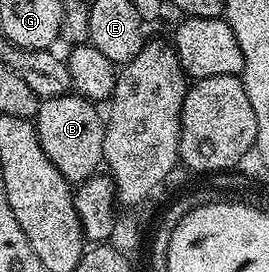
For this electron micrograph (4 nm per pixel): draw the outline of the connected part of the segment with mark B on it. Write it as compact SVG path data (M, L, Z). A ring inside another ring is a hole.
M69 91L60 97L46 97L39 102L39 109L34 118L36 134L42 151L62 171L70 183L79 183L88 177L97 176L104 160L105 118L95 104L84 97Z

